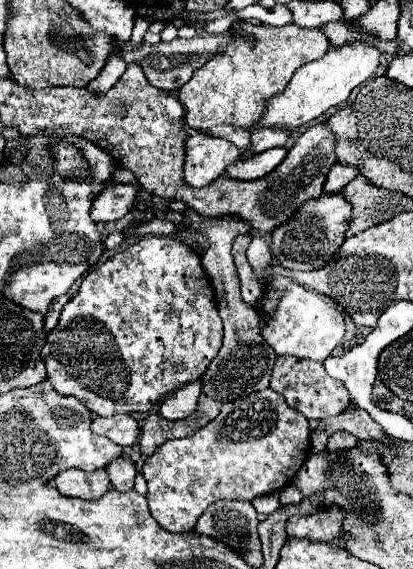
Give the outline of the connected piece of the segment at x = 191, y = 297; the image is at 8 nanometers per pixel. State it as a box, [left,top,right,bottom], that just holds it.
[41,236,223,416]

